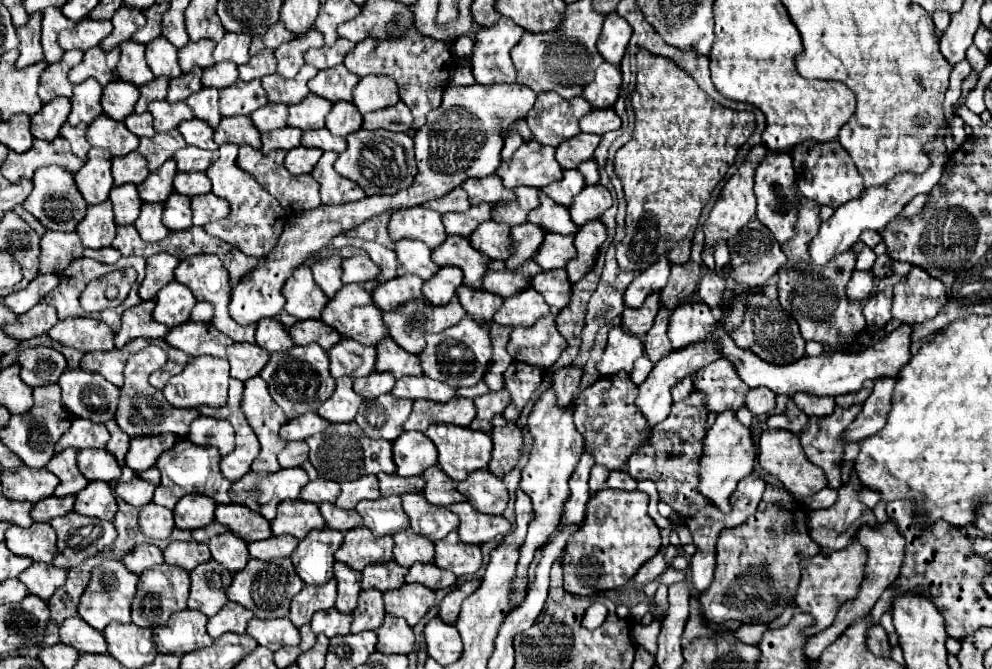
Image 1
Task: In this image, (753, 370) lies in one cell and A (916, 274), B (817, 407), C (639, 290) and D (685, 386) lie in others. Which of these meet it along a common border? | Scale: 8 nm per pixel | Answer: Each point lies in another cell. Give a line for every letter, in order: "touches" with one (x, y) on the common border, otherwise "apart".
A: touches (907, 322)
B: touches (813, 394)
C: apart
D: apart

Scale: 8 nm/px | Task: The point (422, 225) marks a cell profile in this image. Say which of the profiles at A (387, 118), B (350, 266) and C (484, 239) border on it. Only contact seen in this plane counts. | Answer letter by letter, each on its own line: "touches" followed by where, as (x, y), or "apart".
A: apart
B: apart
C: apart

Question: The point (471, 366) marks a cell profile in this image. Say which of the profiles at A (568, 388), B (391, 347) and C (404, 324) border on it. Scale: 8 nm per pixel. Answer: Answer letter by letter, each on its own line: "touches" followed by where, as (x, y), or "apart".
A: apart
B: touches (420, 364)
C: touches (424, 346)

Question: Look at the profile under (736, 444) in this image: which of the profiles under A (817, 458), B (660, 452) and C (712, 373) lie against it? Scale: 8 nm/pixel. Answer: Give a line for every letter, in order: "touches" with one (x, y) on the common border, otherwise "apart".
A: apart
B: touches (697, 465)
C: touches (724, 412)

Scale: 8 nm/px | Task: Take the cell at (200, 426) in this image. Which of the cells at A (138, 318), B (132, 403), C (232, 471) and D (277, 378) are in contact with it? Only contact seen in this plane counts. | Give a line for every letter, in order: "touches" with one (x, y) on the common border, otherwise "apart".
A: apart
B: touches (191, 425)
C: touches (232, 427)
D: apart

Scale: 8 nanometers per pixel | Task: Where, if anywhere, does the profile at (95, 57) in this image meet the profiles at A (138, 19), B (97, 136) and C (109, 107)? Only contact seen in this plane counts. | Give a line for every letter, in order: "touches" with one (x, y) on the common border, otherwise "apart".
A: touches (107, 51)
B: apart
C: touches (111, 81)

